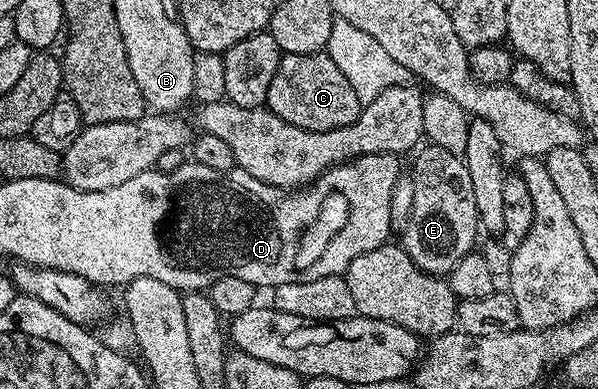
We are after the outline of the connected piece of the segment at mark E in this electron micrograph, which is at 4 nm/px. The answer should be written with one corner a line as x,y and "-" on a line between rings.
424,148
414,160
412,175
416,194
412,197
412,214
408,226
404,226
400,234
400,243
420,270
429,276
446,278
460,258
475,251
474,239
480,233
476,197
472,195
472,178
468,178
466,163
461,156
443,148

